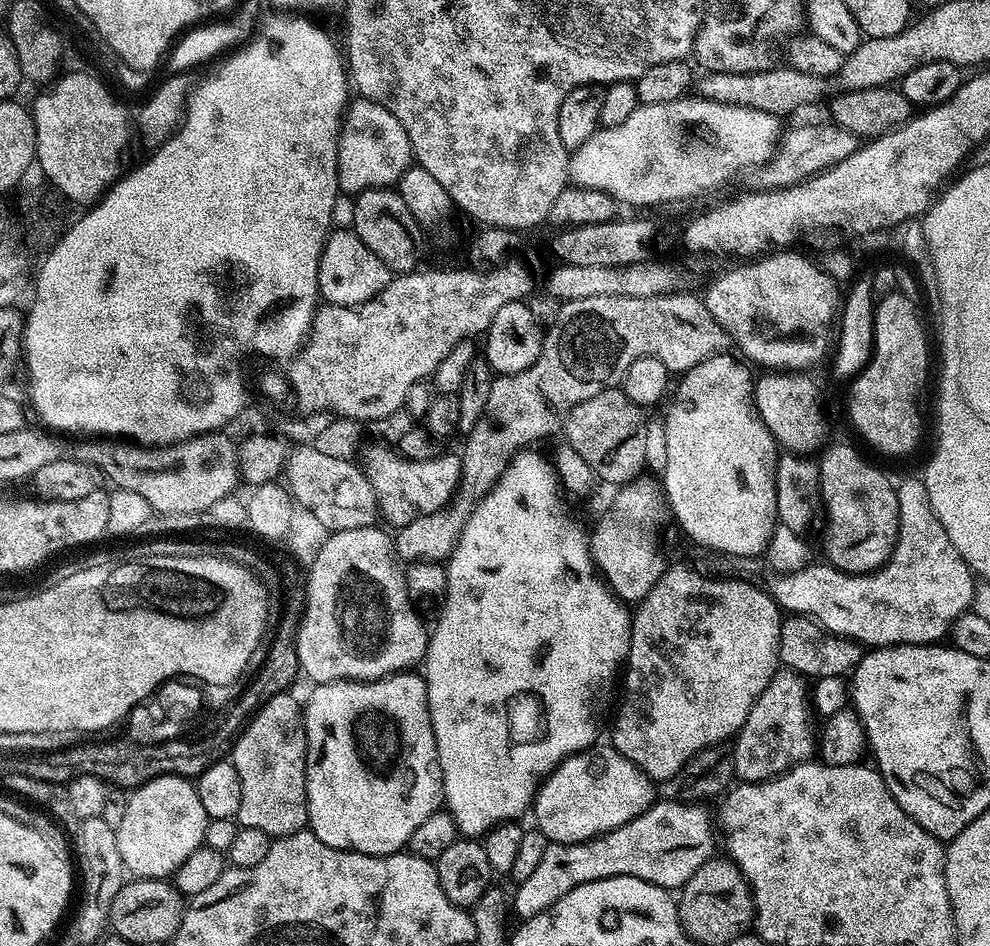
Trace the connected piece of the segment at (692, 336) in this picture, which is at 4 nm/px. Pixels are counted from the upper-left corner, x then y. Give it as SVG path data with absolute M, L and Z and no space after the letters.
M691 291L675 292L669 296L655 296L654 298L622 298L621 296L599 296L598 298L578 298L577 300L565 300L559 305L560 313L552 320L552 325L547 325L544 332L544 341L540 347L538 358L526 370L522 370L513 376L497 375L493 379L490 386L490 399L486 401L486 410L482 410L482 418L478 418L476 425L468 431L464 444L464 452L459 453L460 458L460 480L456 484L456 492L453 494L446 506L442 506L438 510L434 510L434 514L422 514L418 518L414 518L414 522L410 522L406 526L398 529L394 536L396 545L396 554L401 561L411 562L413 560L438 560L443 561L451 555L456 547L457 538L460 537L461 530L464 529L470 514L476 509L476 504L482 497L495 486L498 478L506 470L508 463L512 461L513 456L517 452L527 449L535 440L544 440L547 436L552 436L561 431L564 427L564 419L570 414L570 410L574 410L574 406L578 406L578 402L586 402L586 398L594 398L594 394L602 394L602 390L614 388L624 383L624 375L626 370L630 370L630 366L634 362L638 362L638 358L658 358L658 362L662 362L662 366L666 366L669 373L683 374L689 372L694 366L698 366L698 362L702 362L711 356L721 355L725 351L724 347L729 347L730 341L728 335L722 330L722 326L718 326L718 322L714 322L714 314L710 314L710 310L706 310L703 299L699 295L692 296Z

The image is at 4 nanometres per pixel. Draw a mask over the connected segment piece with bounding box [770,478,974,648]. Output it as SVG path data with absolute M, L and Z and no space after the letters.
M923 479L904 480L895 485L895 490L898 538L891 558L875 572L863 574L840 572L827 562L812 562L798 572L781 575L770 592L785 613L807 616L835 636L844 636L872 648L889 648L891 644L935 644L949 635L955 619L969 611L974 595L974 573L964 556L958 554L954 542L950 542L946 526L938 522L939 515L934 514Z

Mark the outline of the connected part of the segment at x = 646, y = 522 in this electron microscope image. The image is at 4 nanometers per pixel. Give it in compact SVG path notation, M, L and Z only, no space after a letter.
M637 478L623 485L612 505L600 516L596 529L590 532L592 563L599 575L625 605L635 606L654 590L654 582L662 578L666 567L660 549L660 527L666 520L666 497L661 485L652 480Z

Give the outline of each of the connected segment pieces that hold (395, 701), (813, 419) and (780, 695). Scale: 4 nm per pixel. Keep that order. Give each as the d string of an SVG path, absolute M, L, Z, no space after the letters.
M405 670L395 672L393 676L383 676L381 680L335 680L329 684L316 684L313 689L308 696L308 704L306 700L302 708L304 733L308 743L306 754L308 828L322 842L326 842L326 846L334 846L342 850L361 852L371 856L390 856L394 852L401 851L407 845L410 834L414 834L414 830L418 830L418 826L422 826L422 822L426 822L430 814L441 811L444 798L442 770L438 762L438 746L434 742L434 726L430 722L430 706L423 675L412 670Z
M764 374L755 386L758 414L781 449L792 454L816 454L825 447L828 424L820 409L820 392L808 374Z
M777 671L734 737L732 766L735 775L743 783L759 784L762 780L783 776L798 764L809 763L818 748L818 724L815 722L809 681L798 672Z

